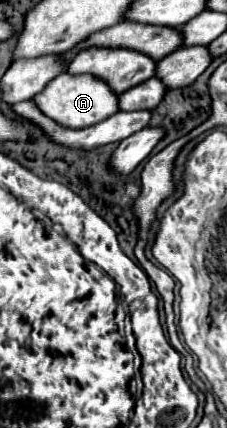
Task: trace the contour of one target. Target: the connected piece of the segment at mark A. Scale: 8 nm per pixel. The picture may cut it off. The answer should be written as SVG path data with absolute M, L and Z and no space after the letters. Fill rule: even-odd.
M62 73L62 77L56 77L50 87L46 87L42 93L38 93L34 97L34 101L38 103L40 109L44 109L44 113L48 113L54 121L58 121L60 125L72 127L72 129L82 129L88 125L94 125L114 113L120 111L118 107L118 93L112 91L112 87L102 81L100 77L94 75L70 75L70 73Z

